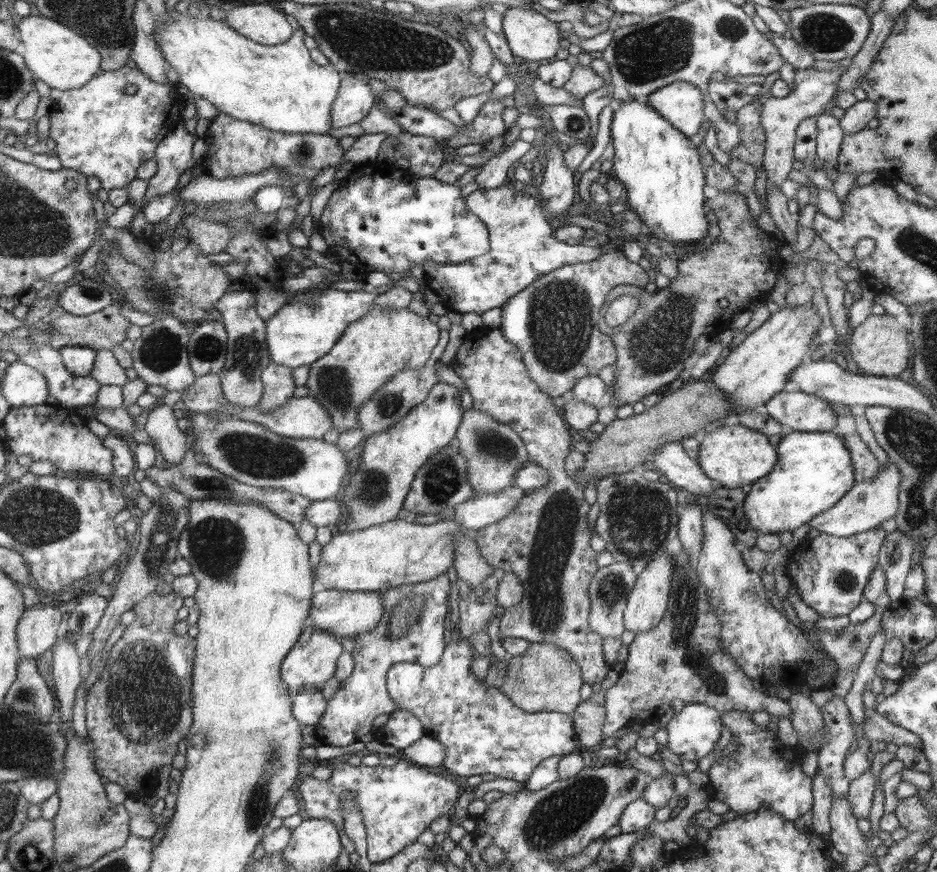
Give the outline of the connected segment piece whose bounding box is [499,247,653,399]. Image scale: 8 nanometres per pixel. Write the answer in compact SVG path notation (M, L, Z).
M621 247L606 250L588 262L564 264L538 276L532 284L502 305L500 329L523 353L527 374L541 392L552 399L566 397L578 381L596 376L600 369L615 364L615 341L599 329L598 320L608 293L620 284L645 288L653 275L627 259Z

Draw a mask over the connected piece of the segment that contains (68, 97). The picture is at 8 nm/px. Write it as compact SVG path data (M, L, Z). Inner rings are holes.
M126 65L115 71L100 71L90 83L82 88L72 88L59 93L55 104L49 111L49 137L56 142L57 157L66 169L74 169L88 176L99 178L101 188L109 191L113 188L126 188L136 178L136 170L146 161L153 160L159 143L181 119L180 92L182 86L178 82L156 83L138 67ZM126 86L136 86L134 94L128 94Z

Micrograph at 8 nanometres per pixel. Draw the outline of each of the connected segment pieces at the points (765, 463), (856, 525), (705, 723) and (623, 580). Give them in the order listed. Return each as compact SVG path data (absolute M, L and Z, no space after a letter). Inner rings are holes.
M734 421L717 426L706 435L700 444L697 461L704 472L720 486L742 488L747 484L753 485L770 474L779 462L779 453L767 436Z
M896 465L896 484L892 484L892 488L888 488L888 480L876 480L876 475L868 481L856 481L852 490L835 507L824 512L823 515L815 516L808 525L817 528L821 533L840 538L880 528L882 522L890 520L899 511L900 478L902 478L902 472Z
M685 703L666 724L668 746L680 759L697 762L710 754L722 730L722 712L708 704Z
M616 562L600 568L591 580L591 616L588 620L588 627L596 633L608 637L621 638L626 626L623 622L623 612L626 610L627 600L630 598L631 591L638 582L638 574L631 564L625 562Z

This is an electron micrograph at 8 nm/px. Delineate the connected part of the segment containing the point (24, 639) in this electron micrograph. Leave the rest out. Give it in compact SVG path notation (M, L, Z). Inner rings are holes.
M40 604L32 608L25 609L24 618L18 628L18 648L20 648L21 659L32 659L40 654L44 654L48 648L54 646L58 639L58 628L62 622L62 612L56 610L57 604Z

